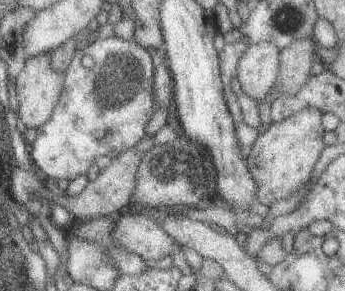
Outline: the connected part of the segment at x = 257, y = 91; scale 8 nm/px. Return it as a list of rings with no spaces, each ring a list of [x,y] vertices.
[[[247,43],[244,54],[237,60],[235,76],[248,98],[264,101],[264,96],[272,89],[277,75],[278,55],[279,50],[274,43]]]

